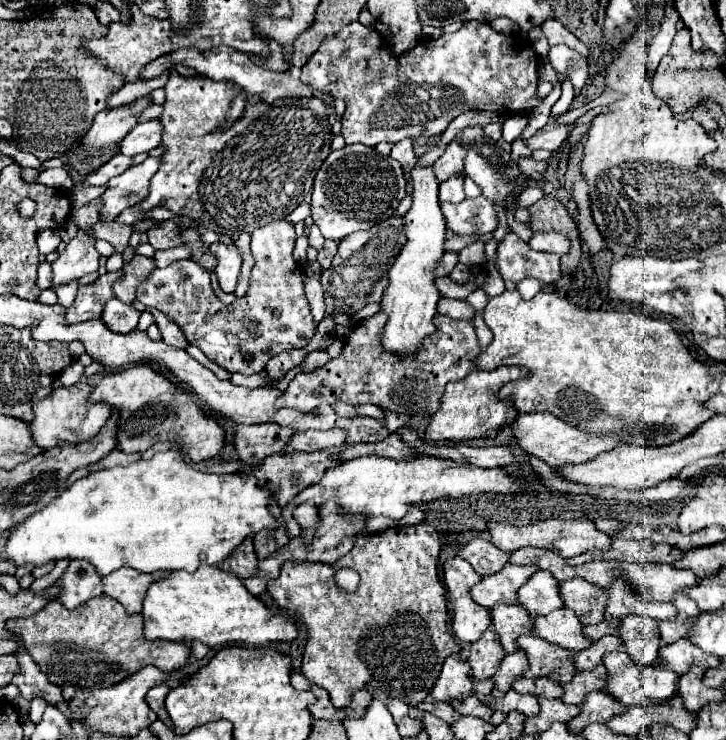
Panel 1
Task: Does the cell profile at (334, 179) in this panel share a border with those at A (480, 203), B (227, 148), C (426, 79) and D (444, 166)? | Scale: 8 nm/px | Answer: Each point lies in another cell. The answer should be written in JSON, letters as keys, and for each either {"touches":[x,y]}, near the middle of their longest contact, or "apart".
{"A":"apart","B":{"touches":[317,171]},"C":{"touches":[361,143]},"D":"apart"}

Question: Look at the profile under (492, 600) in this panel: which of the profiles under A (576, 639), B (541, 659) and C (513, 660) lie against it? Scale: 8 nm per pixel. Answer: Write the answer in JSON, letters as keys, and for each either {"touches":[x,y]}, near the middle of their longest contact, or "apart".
{"A":"apart","B":"apart","C":"apart"}

